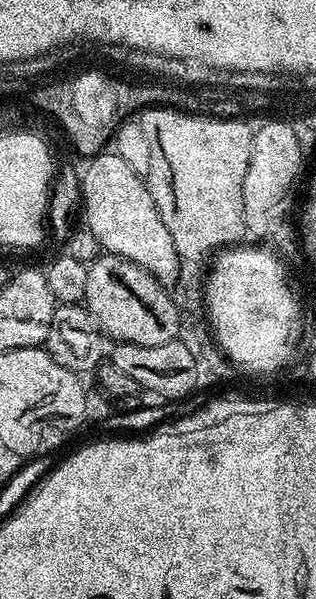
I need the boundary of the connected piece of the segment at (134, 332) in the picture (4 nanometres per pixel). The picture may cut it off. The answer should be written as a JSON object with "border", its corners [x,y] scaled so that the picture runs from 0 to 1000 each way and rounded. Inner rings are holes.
{"border":[[[332,421],[278,444],[263,508],[316,544],[320,556],[358,571],[396,569],[449,579],[500,579],[513,573],[560,568],[563,521],[532,489],[506,496],[506,523],[487,511],[456,504],[443,489],[481,489],[494,481],[494,462],[465,456],[446,442]]]}

